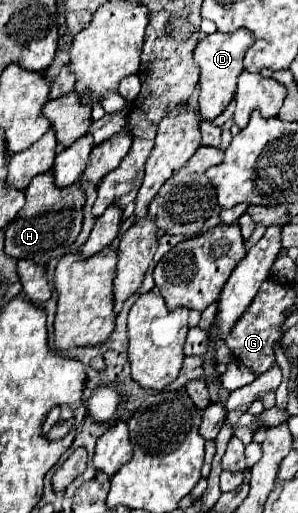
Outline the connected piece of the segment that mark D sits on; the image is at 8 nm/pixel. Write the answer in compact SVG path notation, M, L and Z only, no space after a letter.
M237 30L233 34L209 34L195 48L195 60L201 66L199 78L199 110L205 120L215 120L237 94L237 76L243 72L243 58L247 48L253 44L253 34L249 30Z

